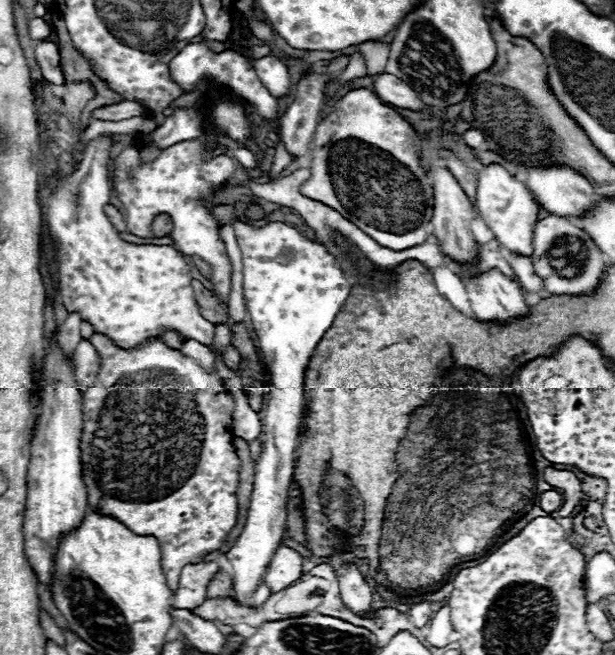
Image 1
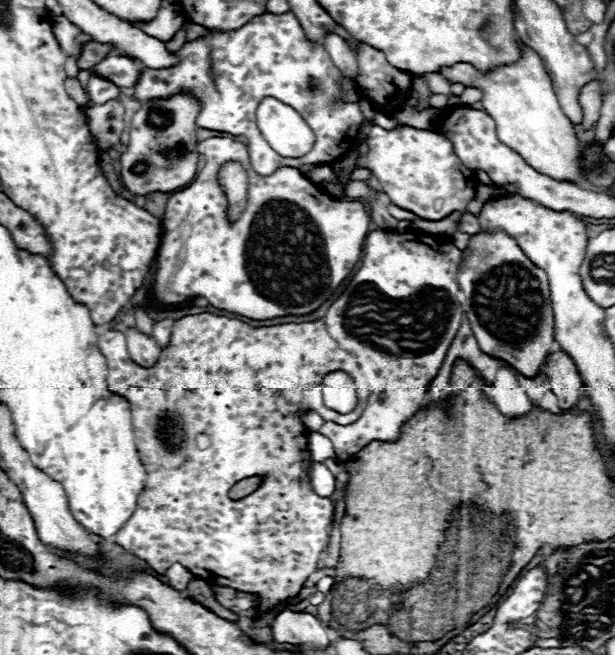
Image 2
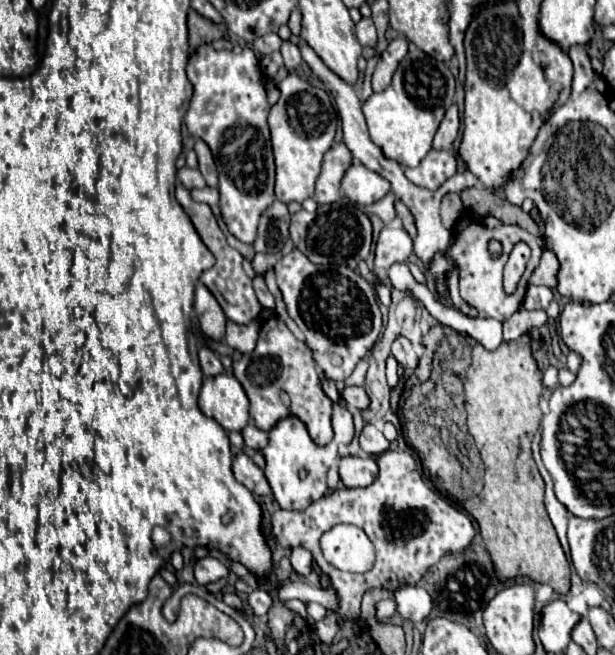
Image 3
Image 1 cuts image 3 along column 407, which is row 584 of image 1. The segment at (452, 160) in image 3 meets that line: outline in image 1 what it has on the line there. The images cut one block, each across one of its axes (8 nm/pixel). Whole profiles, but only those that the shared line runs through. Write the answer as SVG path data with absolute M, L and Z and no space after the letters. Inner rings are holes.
M156 340L140 348L128 350L128 358L152 358L152 362L144 362L144 370L136 370L136 374L128 374L128 370L100 370L100 378L96 378L94 386L88 388L84 394L82 404L82 416L84 416L84 428L82 428L82 440L80 440L80 452L82 452L82 466L84 466L84 484L88 492L88 506L92 512L100 512L102 516L116 518L122 522L128 530L132 530L138 536L154 536L160 544L162 552L162 570L166 574L166 582L170 590L176 590L180 570L190 562L200 562L204 554L218 550L220 544L226 540L226 534L234 528L238 518L238 502L236 502L236 490L238 490L238 472L240 472L240 458L236 454L236 448L232 446L232 410L234 402L230 398L230 392L220 384L216 374L206 374L192 358L184 356L180 350L168 348L164 342Z

